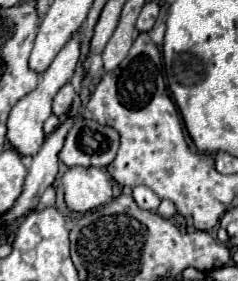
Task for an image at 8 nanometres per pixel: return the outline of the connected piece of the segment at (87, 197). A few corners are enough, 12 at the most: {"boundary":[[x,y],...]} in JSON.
{"boundary":[[100,167],[62,175],[68,209],[88,213],[112,199]]}

